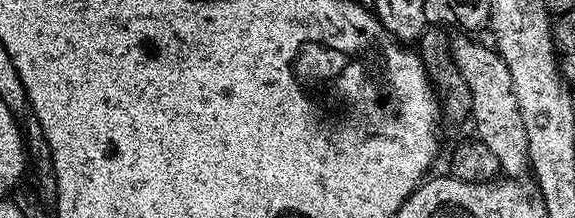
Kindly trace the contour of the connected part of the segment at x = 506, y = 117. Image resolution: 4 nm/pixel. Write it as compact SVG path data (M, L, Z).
M472 35L460 36L464 37L452 37L452 54L458 71L462 71L462 77L466 79L472 92L470 121L471 124L476 124L475 136L482 143L486 143L486 147L490 147L505 178L523 178L523 173L527 174L530 169L526 147L526 137L530 132L522 121L510 70L491 44L483 45L476 41L480 39Z

